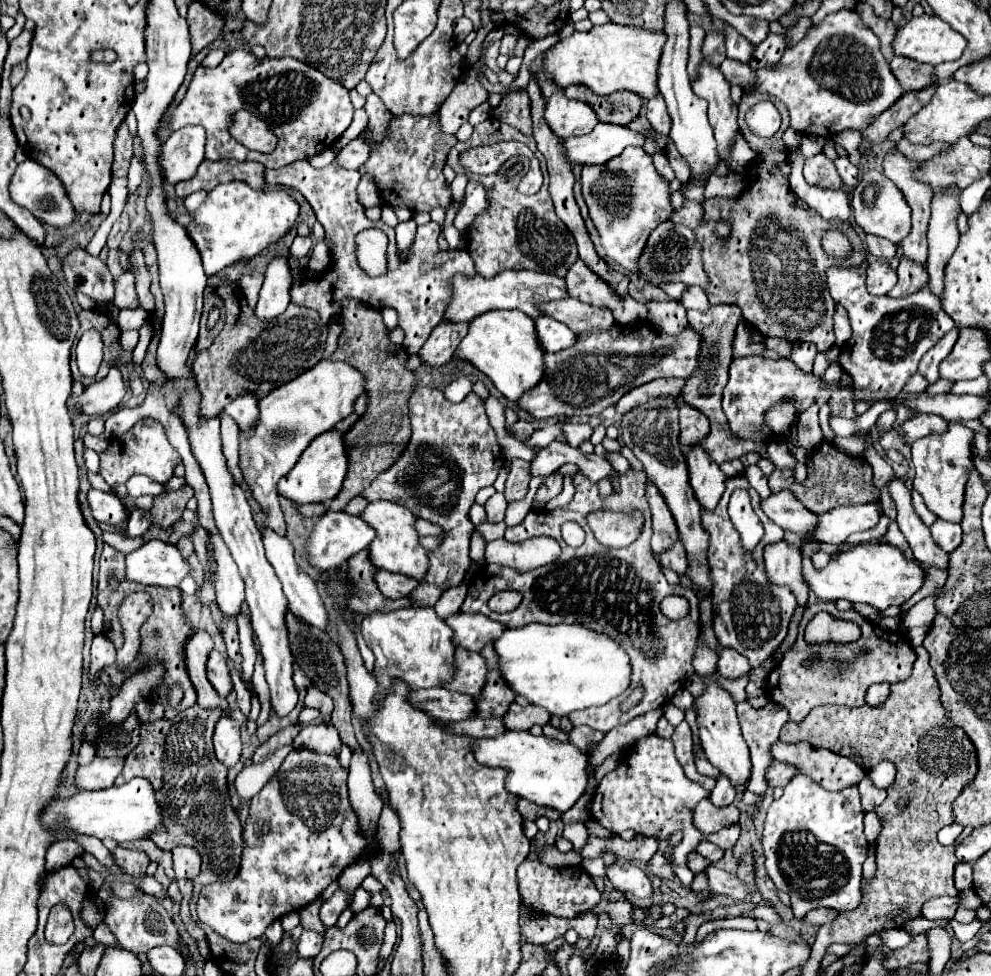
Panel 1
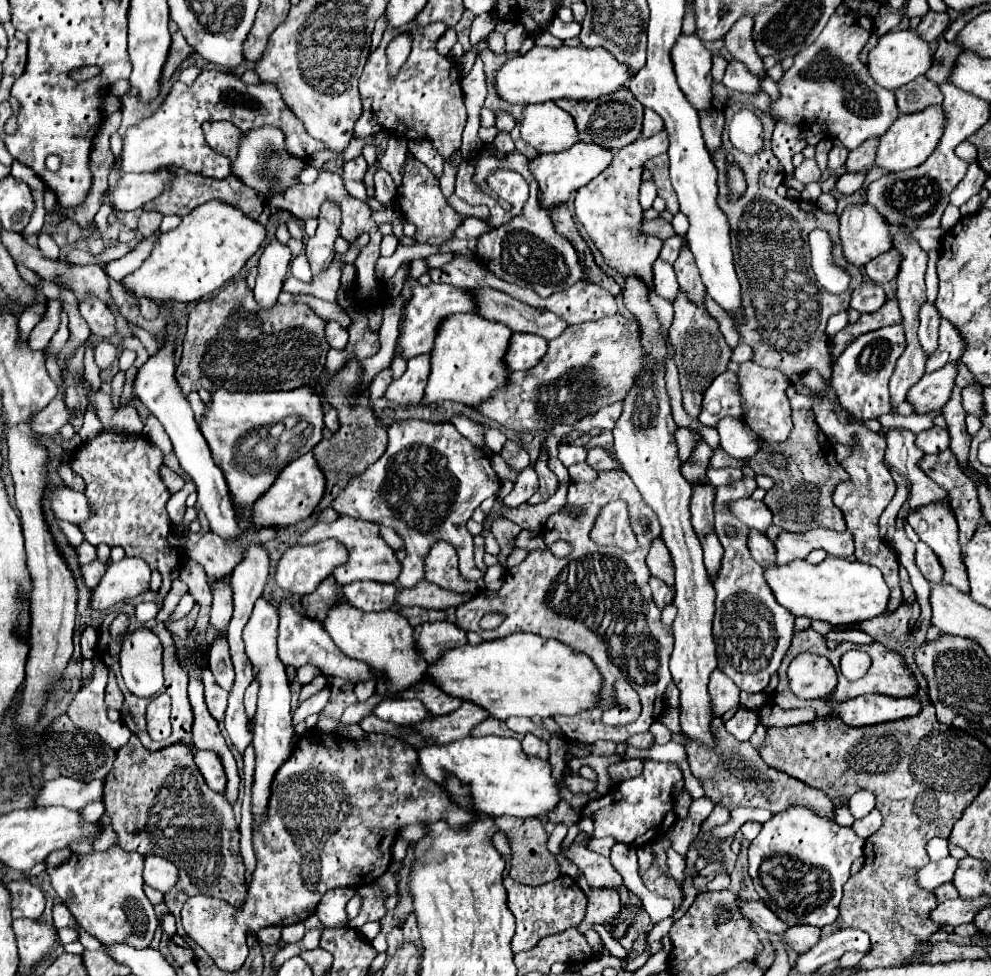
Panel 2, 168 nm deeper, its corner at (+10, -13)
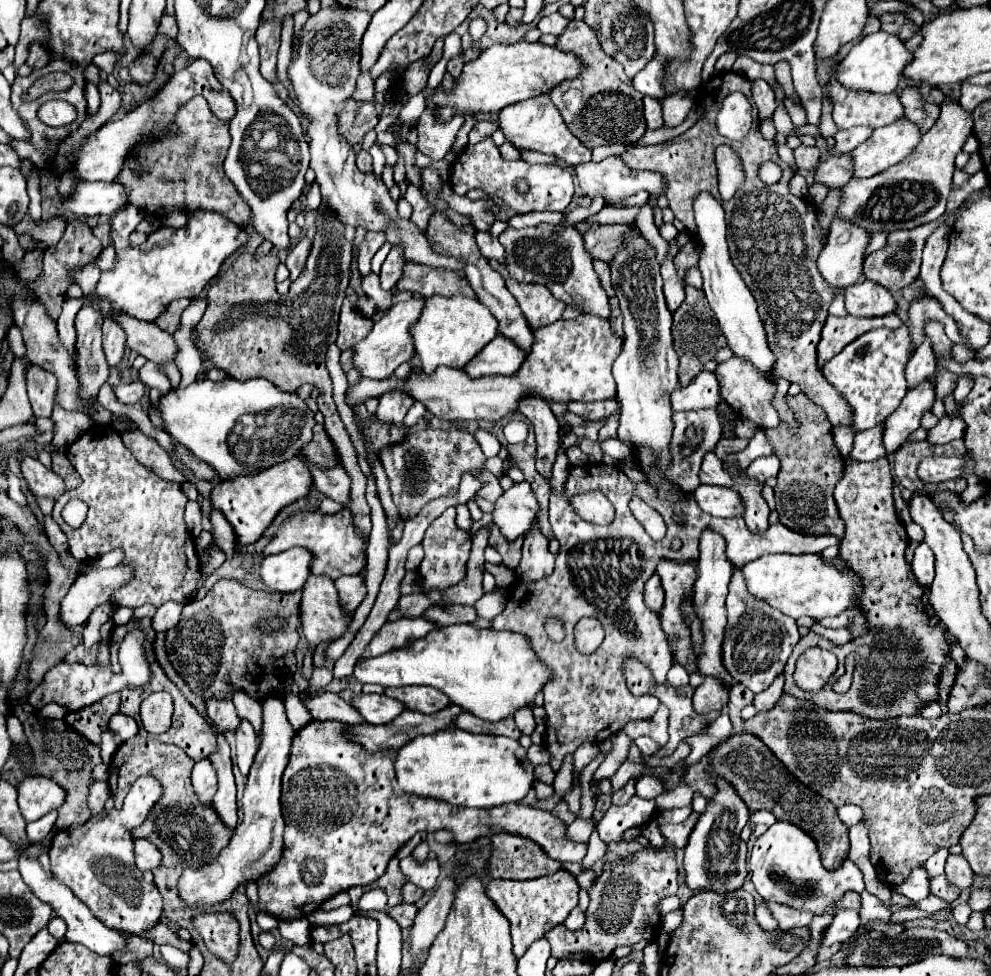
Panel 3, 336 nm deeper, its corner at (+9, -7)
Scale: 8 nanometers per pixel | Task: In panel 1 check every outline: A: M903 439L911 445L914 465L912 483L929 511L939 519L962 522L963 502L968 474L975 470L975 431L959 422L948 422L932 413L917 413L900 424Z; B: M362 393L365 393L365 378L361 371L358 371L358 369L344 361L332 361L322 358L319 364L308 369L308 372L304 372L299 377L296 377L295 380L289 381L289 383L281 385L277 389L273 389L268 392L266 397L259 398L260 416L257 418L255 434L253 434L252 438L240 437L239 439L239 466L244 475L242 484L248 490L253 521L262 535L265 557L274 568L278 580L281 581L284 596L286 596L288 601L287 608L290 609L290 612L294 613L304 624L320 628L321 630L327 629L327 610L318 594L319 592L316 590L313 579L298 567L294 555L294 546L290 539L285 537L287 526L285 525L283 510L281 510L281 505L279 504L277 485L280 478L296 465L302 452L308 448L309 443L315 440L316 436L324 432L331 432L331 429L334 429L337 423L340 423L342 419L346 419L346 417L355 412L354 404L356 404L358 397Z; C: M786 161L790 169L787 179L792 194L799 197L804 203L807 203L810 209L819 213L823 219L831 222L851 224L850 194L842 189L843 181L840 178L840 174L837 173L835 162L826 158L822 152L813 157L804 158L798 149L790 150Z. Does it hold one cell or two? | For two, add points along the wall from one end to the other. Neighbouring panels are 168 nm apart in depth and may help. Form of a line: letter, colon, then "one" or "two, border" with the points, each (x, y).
A: two, border (949, 422), (944, 432), (931, 433), (910, 443)
B: two, border (248, 495), (257, 500), (267, 511), (265, 523), (274, 531), (284, 536)
C: two, border (805, 158), (802, 166), (802, 176), (810, 184), (821, 188), (841, 188)

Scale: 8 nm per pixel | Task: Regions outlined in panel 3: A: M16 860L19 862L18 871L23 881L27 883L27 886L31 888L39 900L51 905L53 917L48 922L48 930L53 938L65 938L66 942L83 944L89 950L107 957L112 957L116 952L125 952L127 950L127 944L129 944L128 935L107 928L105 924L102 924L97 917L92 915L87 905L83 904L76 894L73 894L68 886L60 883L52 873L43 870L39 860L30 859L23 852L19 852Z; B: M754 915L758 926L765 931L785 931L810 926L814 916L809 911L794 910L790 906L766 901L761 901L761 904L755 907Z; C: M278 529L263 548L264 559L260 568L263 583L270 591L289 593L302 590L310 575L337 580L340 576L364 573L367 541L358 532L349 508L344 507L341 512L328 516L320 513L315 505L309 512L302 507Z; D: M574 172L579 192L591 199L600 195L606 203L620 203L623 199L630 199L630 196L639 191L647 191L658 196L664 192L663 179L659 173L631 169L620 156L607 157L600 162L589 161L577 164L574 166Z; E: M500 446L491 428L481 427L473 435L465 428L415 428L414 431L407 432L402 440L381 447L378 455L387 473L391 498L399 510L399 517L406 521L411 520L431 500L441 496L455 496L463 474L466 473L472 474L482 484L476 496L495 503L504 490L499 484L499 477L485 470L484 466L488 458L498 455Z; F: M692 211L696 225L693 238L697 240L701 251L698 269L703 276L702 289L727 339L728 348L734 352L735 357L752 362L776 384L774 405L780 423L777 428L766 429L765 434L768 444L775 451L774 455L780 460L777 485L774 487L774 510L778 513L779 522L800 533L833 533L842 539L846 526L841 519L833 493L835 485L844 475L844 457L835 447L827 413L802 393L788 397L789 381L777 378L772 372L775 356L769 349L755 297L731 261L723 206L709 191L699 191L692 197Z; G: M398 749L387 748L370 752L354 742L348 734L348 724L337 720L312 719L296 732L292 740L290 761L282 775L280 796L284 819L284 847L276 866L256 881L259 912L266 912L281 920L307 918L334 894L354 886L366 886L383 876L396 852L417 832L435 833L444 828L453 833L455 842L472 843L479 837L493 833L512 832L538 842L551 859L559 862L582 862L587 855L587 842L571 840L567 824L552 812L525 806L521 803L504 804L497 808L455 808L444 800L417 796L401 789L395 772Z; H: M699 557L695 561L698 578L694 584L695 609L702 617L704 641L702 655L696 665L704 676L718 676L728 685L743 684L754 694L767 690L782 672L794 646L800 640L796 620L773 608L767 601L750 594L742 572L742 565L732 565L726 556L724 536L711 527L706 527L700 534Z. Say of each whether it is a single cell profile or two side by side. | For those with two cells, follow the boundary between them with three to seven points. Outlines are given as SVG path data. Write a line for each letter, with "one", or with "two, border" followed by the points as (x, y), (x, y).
A: two, border (53, 916), (58, 916), (66, 924), (64, 937)
B: two, border (766, 902), (765, 907), (776, 921), (778, 928)
C: two, border (264, 557), (289, 547), (305, 547), (313, 556), (310, 564), (312, 574)
D: one
E: two, border (473, 435), (479, 447), (487, 458)
F: two, border (788, 397), (785, 402), (792, 412), (796, 426), (791, 430), (785, 421), (780, 421)
G: one
H: two, border (732, 565), (724, 602), (727, 618), (723, 628), (720, 654), (722, 665), (733, 683)

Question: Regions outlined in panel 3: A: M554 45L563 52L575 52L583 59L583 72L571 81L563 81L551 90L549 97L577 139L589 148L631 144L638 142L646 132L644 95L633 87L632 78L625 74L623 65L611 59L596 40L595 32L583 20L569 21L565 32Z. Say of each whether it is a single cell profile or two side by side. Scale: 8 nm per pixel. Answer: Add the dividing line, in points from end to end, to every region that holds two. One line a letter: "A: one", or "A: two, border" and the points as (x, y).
A: one

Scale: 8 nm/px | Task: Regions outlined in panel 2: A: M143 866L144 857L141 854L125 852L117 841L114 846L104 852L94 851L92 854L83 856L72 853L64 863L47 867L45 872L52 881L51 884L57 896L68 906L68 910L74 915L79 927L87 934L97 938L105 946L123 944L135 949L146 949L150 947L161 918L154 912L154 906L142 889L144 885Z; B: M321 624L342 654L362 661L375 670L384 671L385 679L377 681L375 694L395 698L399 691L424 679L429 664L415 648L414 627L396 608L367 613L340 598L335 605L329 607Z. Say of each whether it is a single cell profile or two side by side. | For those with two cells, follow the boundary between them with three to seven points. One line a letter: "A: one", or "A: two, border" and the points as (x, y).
A: one
B: one

